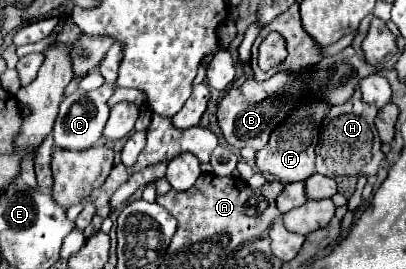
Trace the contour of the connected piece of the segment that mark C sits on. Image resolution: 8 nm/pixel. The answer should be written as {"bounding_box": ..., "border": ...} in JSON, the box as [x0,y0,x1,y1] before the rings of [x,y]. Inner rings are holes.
{"bounding_box":[53,44,123,150],"border":[[[113,44],[111,50],[107,52],[105,60],[99,66],[101,74],[107,80],[105,86],[101,86],[97,90],[91,90],[91,92],[75,90],[73,94],[65,96],[65,100],[61,102],[59,116],[57,116],[55,128],[53,128],[53,138],[55,138],[55,146],[57,148],[65,148],[65,150],[85,150],[85,148],[91,148],[93,144],[97,144],[103,138],[103,128],[105,128],[105,122],[109,118],[107,100],[113,94],[113,84],[115,84],[115,78],[117,78],[117,68],[119,68],[119,62],[121,62],[121,56],[123,56],[121,48],[123,46]]]}

